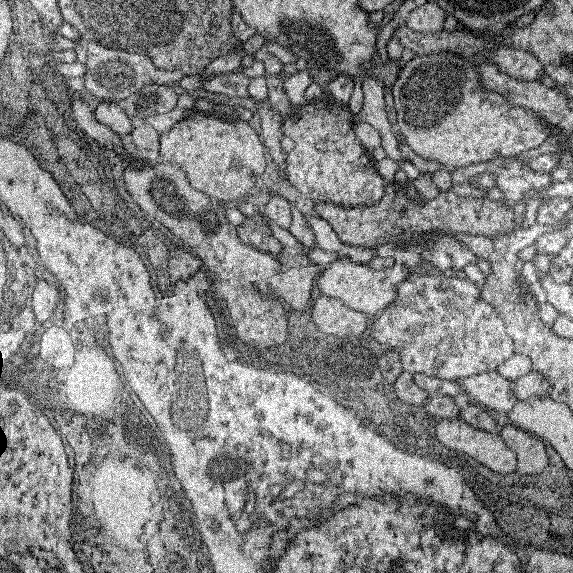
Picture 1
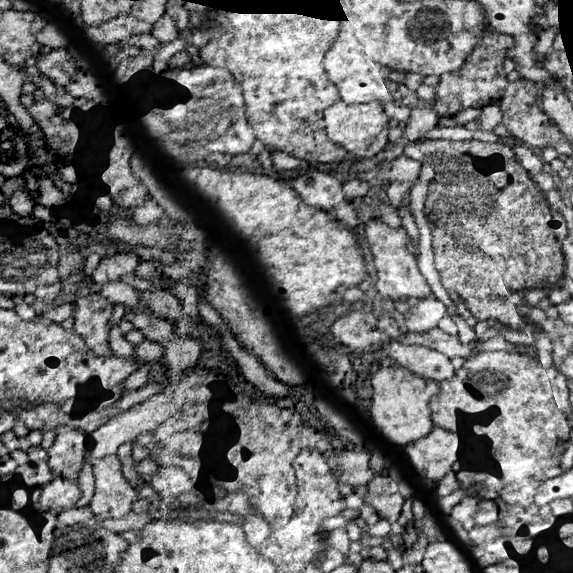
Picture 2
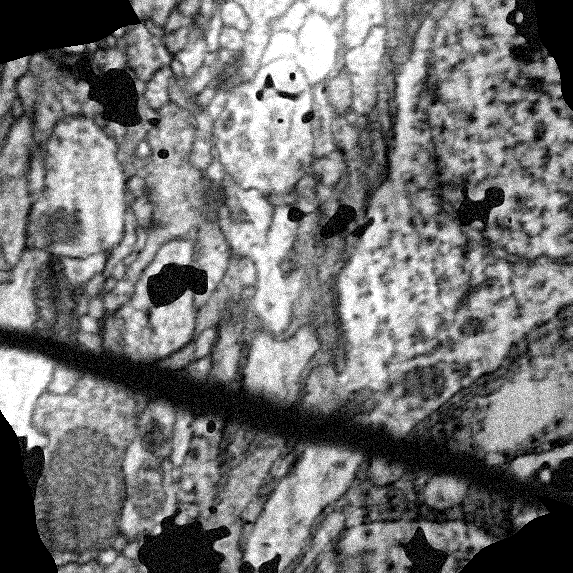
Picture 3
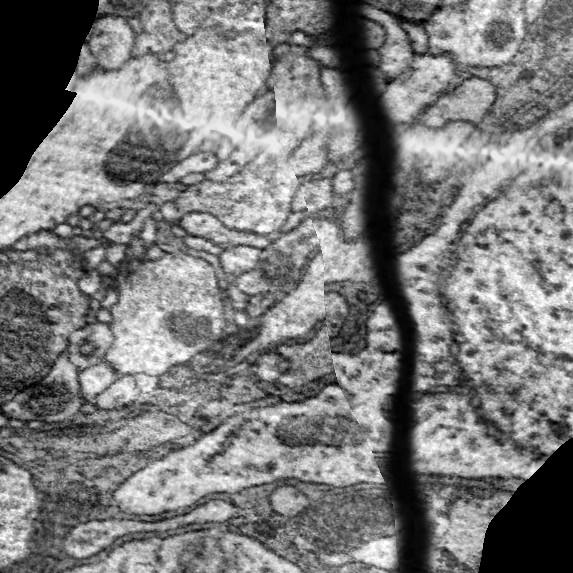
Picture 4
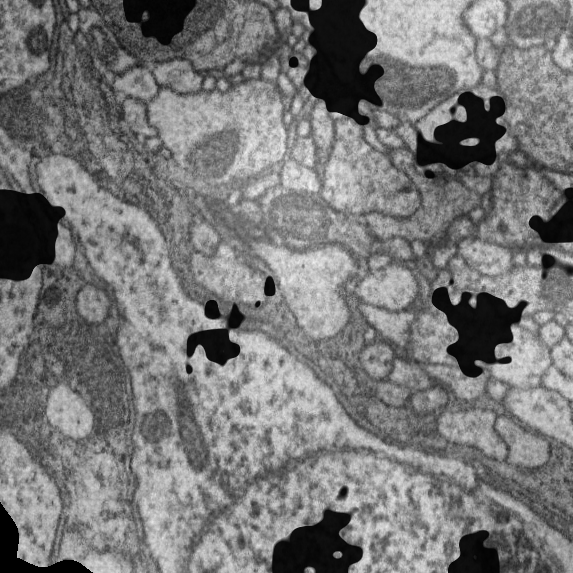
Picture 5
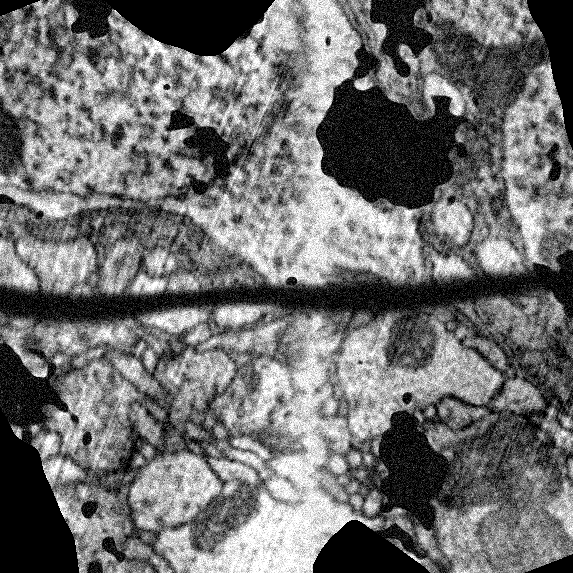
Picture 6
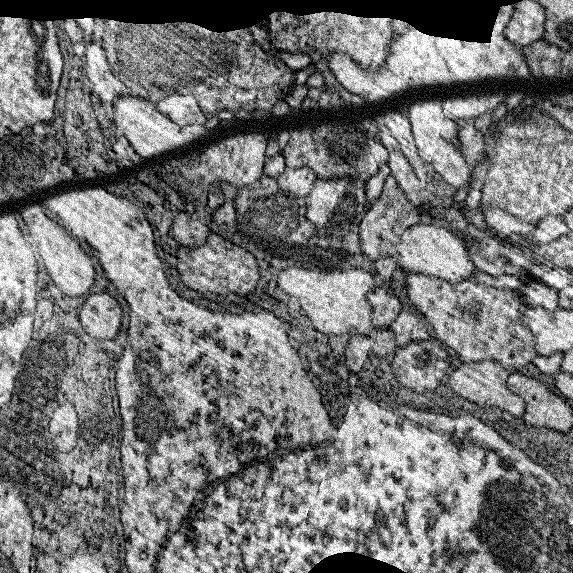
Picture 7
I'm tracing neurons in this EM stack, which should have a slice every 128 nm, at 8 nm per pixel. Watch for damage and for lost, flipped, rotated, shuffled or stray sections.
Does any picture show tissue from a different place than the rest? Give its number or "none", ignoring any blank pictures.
2

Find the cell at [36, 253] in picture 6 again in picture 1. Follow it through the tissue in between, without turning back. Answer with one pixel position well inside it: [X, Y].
[487, 448]

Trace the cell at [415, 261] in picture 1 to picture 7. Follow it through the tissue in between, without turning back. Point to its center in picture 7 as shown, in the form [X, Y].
[428, 249]

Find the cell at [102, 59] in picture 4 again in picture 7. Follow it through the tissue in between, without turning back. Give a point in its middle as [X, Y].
[526, 27]

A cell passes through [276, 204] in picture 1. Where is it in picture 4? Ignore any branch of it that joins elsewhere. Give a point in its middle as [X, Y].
[236, 261]

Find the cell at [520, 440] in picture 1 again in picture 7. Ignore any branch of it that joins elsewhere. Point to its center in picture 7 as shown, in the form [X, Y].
[543, 408]

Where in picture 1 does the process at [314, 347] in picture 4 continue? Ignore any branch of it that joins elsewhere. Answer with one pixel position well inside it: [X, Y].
[261, 323]

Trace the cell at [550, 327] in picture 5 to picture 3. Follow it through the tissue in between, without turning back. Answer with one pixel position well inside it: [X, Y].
[230, 37]

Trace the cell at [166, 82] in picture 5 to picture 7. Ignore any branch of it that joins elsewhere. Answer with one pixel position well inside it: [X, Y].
[183, 109]

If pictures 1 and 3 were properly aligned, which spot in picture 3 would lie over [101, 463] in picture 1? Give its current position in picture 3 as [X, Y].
[492, 446]

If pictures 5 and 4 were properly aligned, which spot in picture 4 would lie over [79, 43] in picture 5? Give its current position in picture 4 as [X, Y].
[19, 426]

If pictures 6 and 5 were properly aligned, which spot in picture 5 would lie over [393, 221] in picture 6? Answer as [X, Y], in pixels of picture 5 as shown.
[156, 328]

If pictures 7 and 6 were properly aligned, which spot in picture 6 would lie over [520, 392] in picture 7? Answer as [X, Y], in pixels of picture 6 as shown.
[22, 282]

